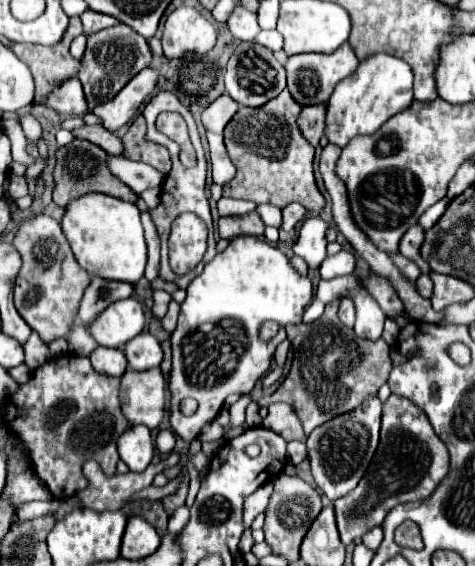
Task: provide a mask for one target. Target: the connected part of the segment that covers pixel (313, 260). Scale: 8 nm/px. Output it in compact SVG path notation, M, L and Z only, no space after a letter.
M316 215L310 217L310 219L306 219L304 225L302 225L302 229L300 229L300 237L294 243L294 247L292 247L294 253L308 263L310 269L318 269L320 263L328 255L326 253L328 241L324 237L326 229L328 229L328 225L322 219L318 219Z

